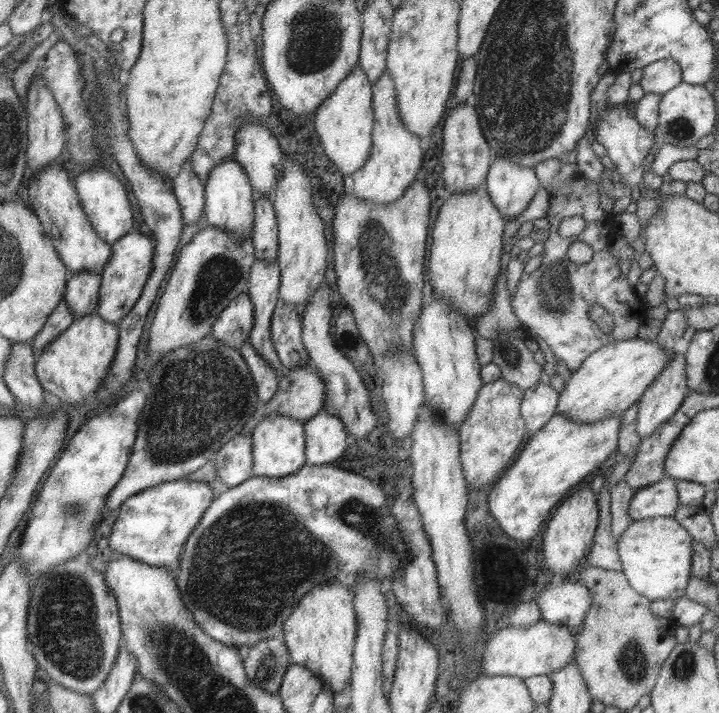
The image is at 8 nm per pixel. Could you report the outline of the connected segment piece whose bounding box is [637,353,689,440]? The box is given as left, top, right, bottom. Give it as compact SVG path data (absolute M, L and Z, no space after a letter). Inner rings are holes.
M673 354L672 362L657 375L656 380L648 386L648 390L639 398L637 431L641 440L655 433L657 428L661 427L680 408L689 392L685 354Z

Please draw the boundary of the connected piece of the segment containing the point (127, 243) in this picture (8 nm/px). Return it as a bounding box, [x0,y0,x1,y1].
[96,230,153,322]

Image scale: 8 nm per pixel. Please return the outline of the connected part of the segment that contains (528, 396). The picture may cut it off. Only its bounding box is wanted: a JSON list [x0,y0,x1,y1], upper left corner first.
[520,382,558,434]

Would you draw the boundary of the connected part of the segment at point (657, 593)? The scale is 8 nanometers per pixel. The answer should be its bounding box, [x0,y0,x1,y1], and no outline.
[617,516,693,602]

